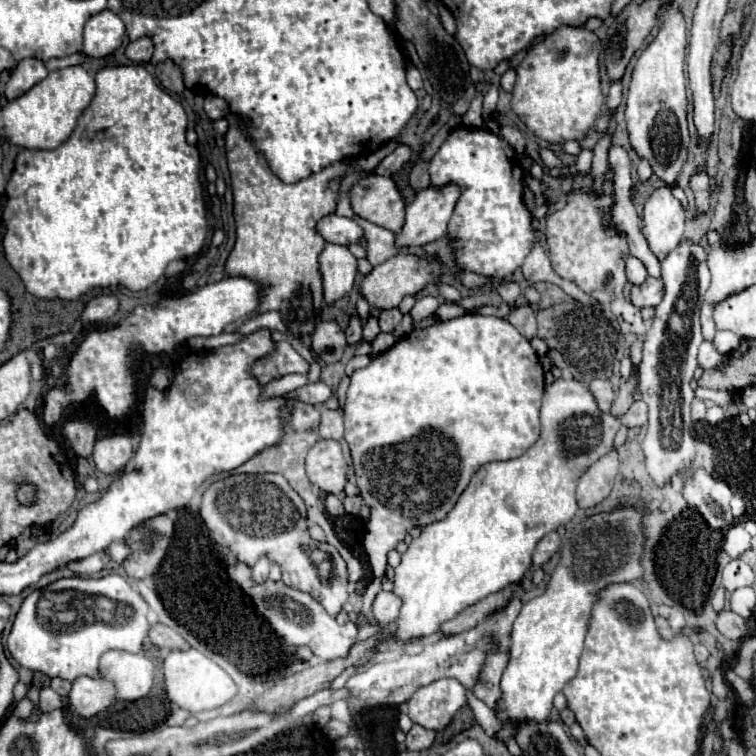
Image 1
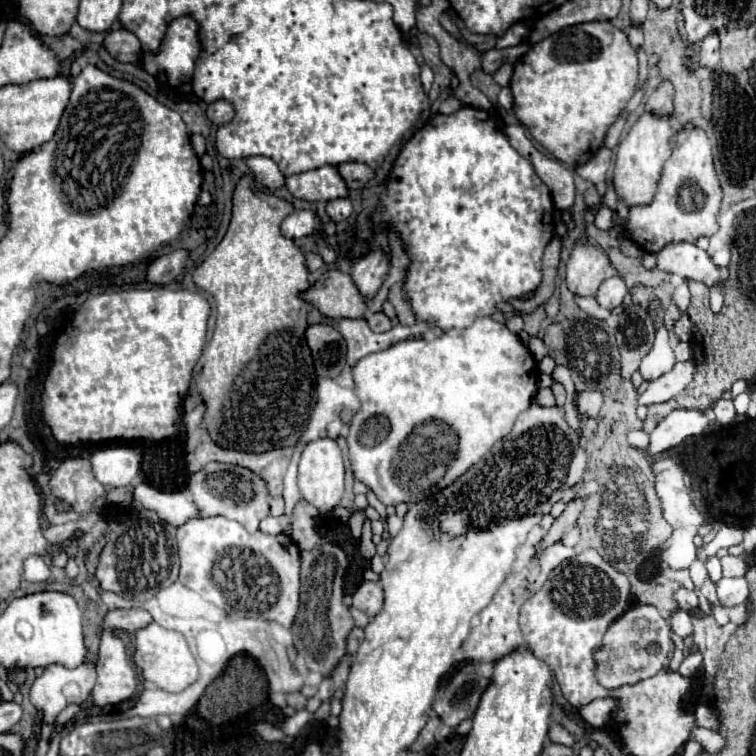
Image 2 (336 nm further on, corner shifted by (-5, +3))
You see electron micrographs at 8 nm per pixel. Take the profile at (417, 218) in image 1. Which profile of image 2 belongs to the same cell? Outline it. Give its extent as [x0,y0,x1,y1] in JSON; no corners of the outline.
[351,248,391,300]

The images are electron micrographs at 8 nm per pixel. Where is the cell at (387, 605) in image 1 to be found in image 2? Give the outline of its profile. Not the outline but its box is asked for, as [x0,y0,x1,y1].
[353,582,383,618]

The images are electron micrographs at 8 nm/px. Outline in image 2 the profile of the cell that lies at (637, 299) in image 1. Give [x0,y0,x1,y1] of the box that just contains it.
[597,276,629,310]

